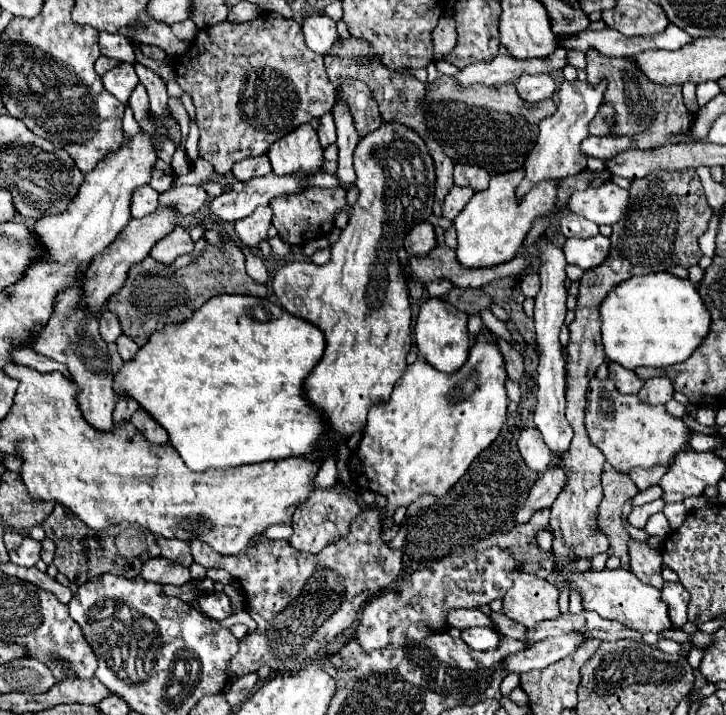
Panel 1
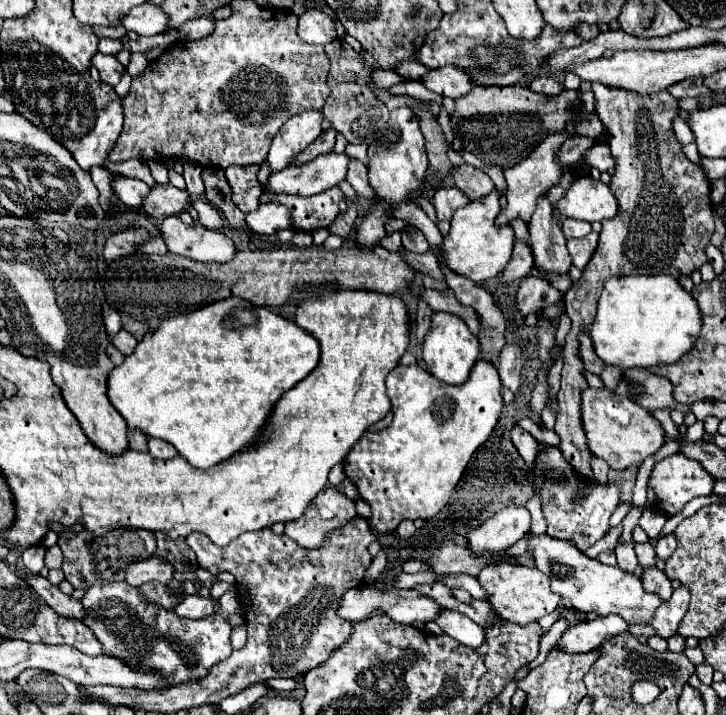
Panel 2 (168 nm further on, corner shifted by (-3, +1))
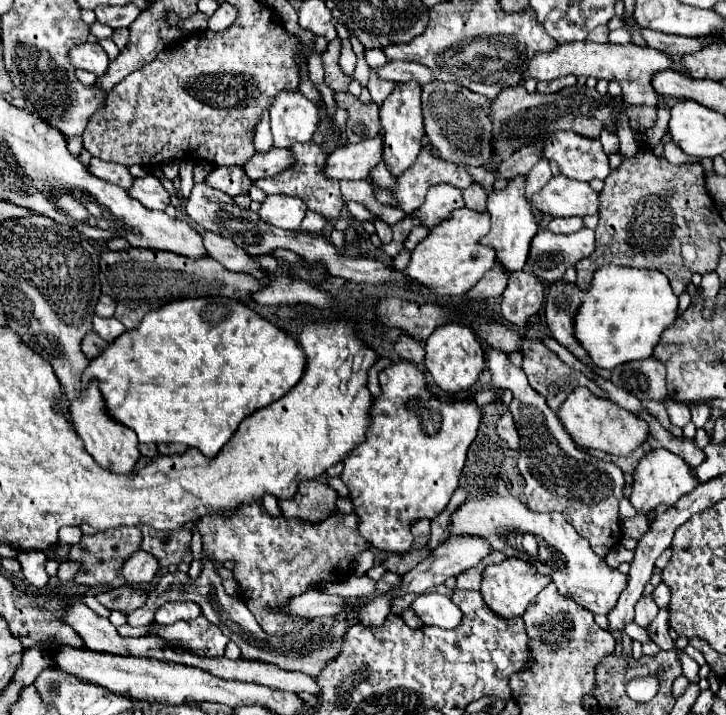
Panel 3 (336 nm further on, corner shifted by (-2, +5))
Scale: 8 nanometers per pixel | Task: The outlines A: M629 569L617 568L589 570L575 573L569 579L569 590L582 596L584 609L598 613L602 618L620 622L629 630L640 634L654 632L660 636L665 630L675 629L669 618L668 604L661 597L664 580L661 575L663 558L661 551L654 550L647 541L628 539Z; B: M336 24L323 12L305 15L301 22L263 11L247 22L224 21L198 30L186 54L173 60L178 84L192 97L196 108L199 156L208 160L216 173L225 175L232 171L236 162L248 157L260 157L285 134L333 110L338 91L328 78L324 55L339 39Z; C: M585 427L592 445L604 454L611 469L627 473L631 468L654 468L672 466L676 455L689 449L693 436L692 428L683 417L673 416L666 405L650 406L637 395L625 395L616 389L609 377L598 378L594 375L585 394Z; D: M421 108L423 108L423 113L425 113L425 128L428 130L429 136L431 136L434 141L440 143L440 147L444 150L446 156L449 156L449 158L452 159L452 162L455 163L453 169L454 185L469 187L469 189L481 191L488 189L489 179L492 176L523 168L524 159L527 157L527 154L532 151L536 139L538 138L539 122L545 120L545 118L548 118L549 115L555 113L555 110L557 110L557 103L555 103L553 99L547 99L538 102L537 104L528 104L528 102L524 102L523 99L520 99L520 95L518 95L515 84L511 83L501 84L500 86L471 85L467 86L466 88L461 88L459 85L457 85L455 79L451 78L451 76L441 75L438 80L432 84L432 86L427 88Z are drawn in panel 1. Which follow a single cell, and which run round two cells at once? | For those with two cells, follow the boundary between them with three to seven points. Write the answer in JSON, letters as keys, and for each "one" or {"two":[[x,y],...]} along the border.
{"A":{"two":[[628,569],[645,583],[660,589]]},"B":{"two":[[302,22],[301,27],[305,43],[323,57]]},"C":"one","D":{"two":[[455,163],[480,165],[491,176]]}}

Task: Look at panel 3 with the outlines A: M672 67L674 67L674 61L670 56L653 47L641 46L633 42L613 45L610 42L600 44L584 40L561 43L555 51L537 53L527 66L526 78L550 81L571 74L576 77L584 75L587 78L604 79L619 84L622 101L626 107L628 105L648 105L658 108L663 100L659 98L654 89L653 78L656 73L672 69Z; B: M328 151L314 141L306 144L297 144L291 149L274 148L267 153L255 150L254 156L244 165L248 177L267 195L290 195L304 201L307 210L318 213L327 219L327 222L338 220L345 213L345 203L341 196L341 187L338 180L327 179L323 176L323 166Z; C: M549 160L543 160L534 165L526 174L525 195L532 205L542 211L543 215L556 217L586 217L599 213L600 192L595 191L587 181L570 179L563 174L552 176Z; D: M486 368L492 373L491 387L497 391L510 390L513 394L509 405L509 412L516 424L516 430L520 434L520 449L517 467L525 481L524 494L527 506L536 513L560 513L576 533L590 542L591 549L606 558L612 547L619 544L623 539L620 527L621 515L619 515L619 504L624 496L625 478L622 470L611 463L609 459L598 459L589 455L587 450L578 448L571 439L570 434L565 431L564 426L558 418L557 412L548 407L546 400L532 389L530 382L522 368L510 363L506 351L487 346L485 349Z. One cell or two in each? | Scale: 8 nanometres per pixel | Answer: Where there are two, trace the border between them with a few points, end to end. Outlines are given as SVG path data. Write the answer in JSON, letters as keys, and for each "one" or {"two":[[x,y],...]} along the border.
{"A":"one","B":{"two":[[291,149],[295,158],[292,167],[271,176],[257,178],[253,182]]},"C":{"two":[[553,176],[541,187],[528,199]]},"D":"one"}

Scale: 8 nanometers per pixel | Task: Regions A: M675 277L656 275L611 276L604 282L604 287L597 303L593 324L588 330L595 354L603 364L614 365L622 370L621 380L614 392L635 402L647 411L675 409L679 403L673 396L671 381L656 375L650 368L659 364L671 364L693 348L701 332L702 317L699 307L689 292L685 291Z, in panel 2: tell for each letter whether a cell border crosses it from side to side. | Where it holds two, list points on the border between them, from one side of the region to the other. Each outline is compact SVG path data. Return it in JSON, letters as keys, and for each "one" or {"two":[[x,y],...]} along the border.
{"A":{"two":[[649,368],[630,367],[622,370]]}}

